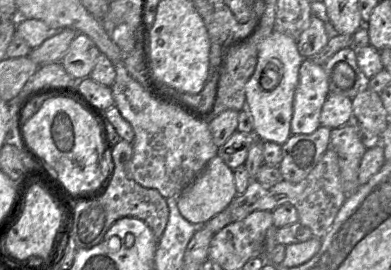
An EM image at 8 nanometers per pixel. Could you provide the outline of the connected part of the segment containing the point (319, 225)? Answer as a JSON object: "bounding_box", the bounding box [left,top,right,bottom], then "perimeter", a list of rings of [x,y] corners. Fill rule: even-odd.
{"bounding_box":[229,148,346,239],"perimeter":[[[328,148],[309,175],[300,182],[282,182],[264,187],[259,182],[250,181],[246,191],[237,195],[229,204],[232,222],[240,221],[254,211],[270,211],[284,204],[292,204],[298,211],[299,223],[308,227],[313,236],[322,239],[331,228],[333,221],[343,205],[346,196],[340,178],[338,156]]]}

